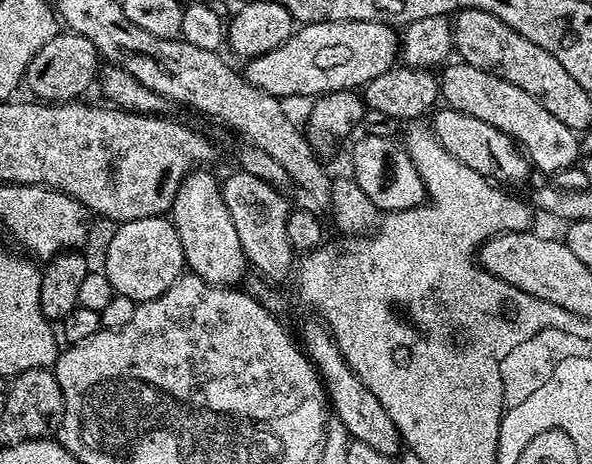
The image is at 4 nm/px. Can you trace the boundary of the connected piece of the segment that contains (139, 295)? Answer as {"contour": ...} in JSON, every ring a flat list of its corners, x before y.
{"contour":[[166,216,124,221,107,241,101,272,113,283,116,293,136,303,157,299,185,272,183,247,175,230,175,222]]}

